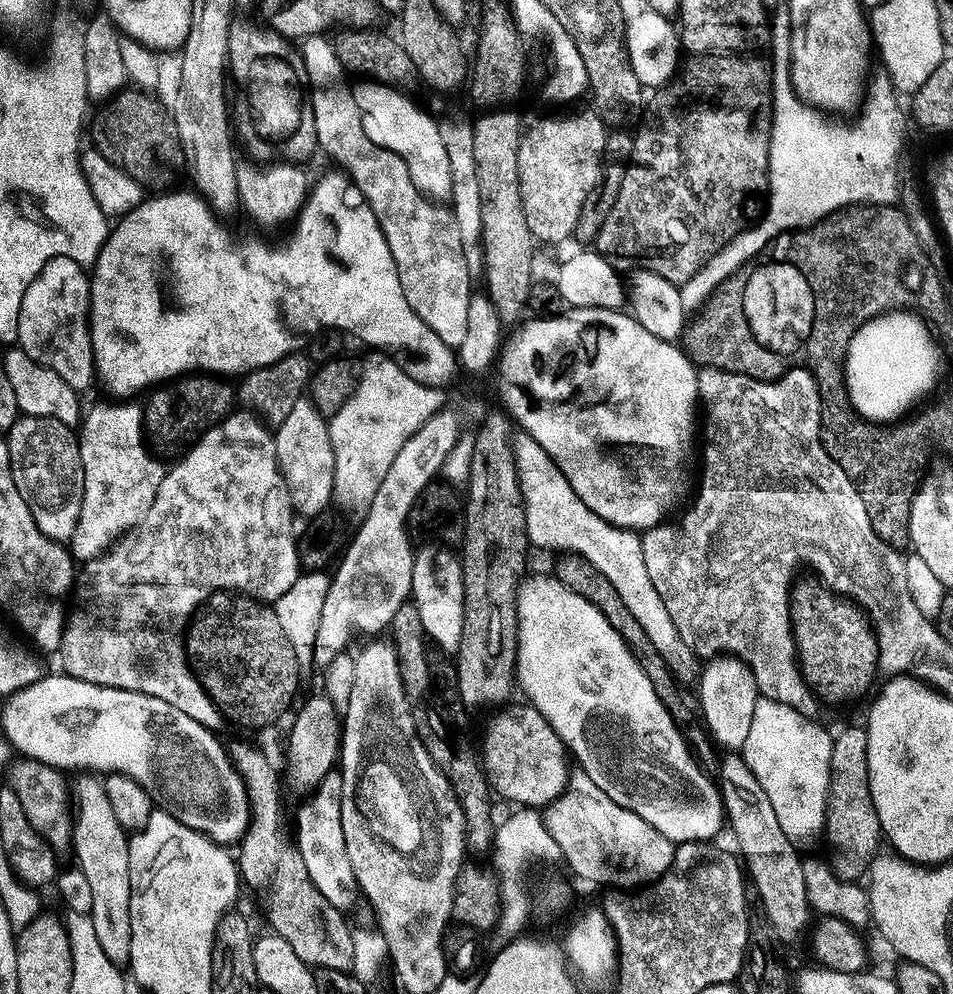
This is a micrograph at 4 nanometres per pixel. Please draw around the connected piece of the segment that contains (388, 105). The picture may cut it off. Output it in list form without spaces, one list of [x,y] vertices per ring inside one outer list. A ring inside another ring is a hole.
[[[360,82],[362,84],[355,85],[354,91],[352,93],[352,97],[354,98],[354,102],[358,102],[358,110],[362,114],[362,118],[364,119],[364,125],[366,126],[366,134],[370,134],[370,138],[375,142],[378,146],[382,146],[386,150],[390,150],[394,154],[398,154],[402,159],[406,162],[406,166],[409,167],[410,170],[410,178],[414,178],[414,182],[418,186],[418,190],[423,192],[425,196],[437,201],[444,202],[444,199],[448,200],[452,195],[452,171],[450,170],[450,154],[446,152],[446,142],[442,142],[442,130],[440,129],[437,117],[432,117],[430,113],[423,112],[422,109],[419,108],[418,105],[415,104],[414,101],[411,100],[408,96],[403,96],[401,89],[399,87],[392,87],[388,84],[375,83],[375,82]]]

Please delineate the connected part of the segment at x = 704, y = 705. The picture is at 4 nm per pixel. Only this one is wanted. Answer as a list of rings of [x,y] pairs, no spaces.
[[[727,654],[715,659],[707,661],[704,677],[700,680],[700,706],[704,710],[702,712],[702,720],[706,725],[707,731],[711,738],[721,749],[724,750],[741,750],[746,746],[746,740],[750,735],[750,728],[754,723],[754,712],[756,703],[761,698],[760,688],[756,684],[756,679],[752,673],[752,669],[739,658],[733,658]]]

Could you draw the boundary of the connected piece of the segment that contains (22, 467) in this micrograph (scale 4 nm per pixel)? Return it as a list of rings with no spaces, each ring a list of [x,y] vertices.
[[[21,417],[8,433],[8,445],[11,450],[11,473],[14,483],[24,502],[28,504],[39,529],[51,540],[60,543],[71,541],[77,530],[81,512],[63,512],[64,507],[73,507],[83,500],[85,492],[85,467],[82,466],[82,456],[79,437],[73,427],[66,426],[54,418]]]

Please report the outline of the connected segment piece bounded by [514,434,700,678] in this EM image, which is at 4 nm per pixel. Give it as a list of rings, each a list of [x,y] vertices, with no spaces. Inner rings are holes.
[[[520,434],[515,437],[515,456],[524,508],[527,516],[527,536],[529,545],[542,550],[558,550],[560,554],[578,555],[610,580],[626,607],[642,625],[654,647],[664,658],[677,677],[692,675],[699,659],[686,642],[680,640],[677,626],[670,612],[650,581],[646,567],[643,539],[631,529],[622,529],[608,524],[596,516],[578,498],[569,480],[562,474],[558,465],[546,454],[545,450],[529,436]]]

